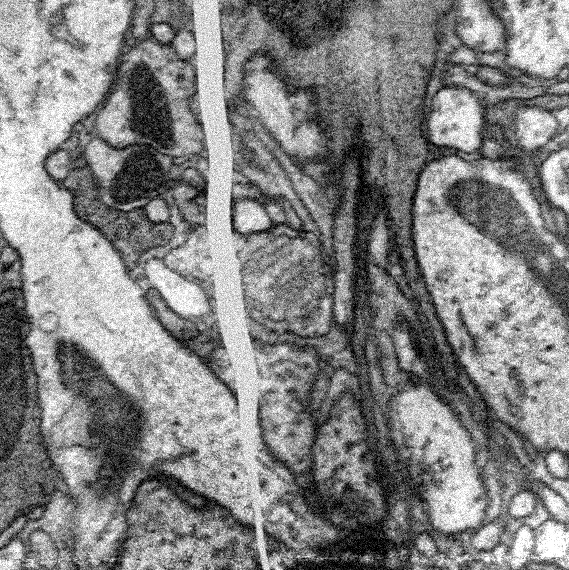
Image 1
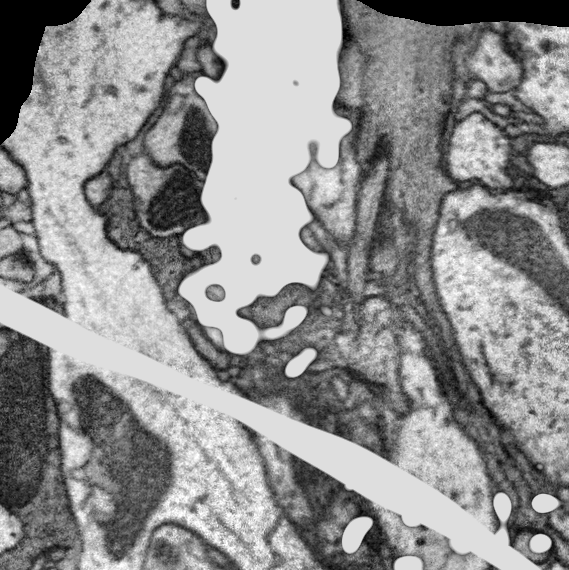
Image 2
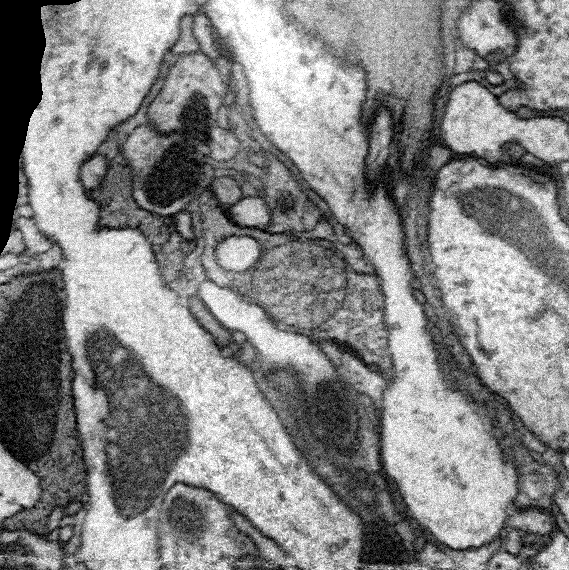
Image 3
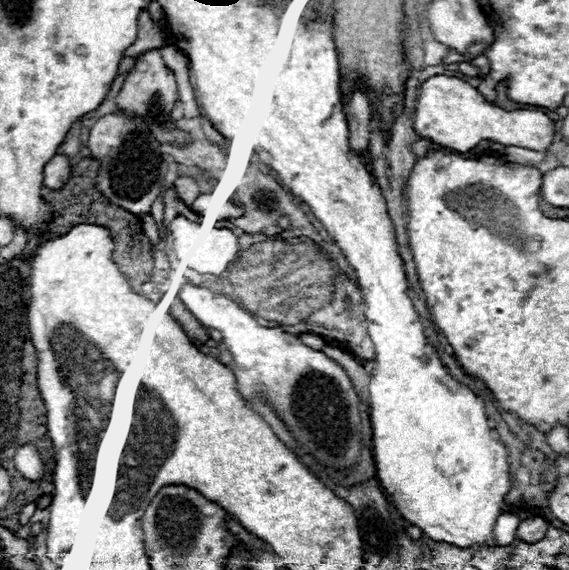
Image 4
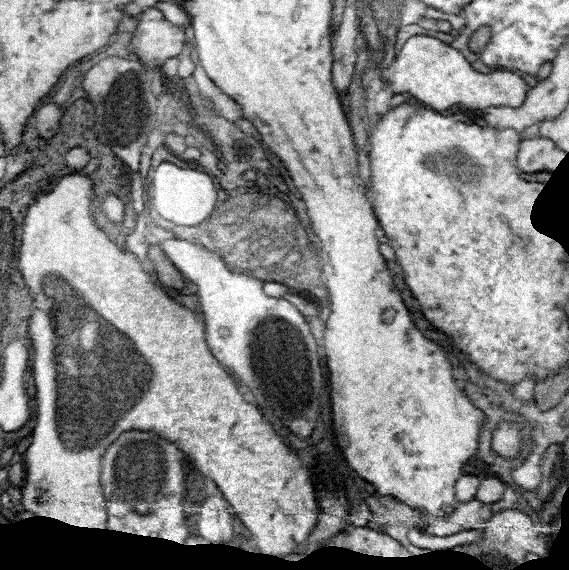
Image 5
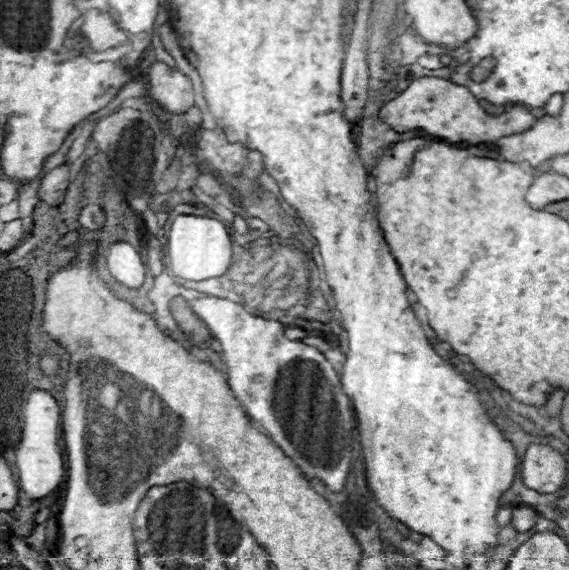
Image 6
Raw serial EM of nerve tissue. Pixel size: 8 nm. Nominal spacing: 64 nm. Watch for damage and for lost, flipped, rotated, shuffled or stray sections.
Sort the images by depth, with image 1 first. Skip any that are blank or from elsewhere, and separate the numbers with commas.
1, 2, 3, 4, 5, 6

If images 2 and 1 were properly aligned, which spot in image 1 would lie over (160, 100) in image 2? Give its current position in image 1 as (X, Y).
(113, 75)

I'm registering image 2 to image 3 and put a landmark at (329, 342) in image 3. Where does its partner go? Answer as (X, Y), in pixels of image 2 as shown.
(329, 366)

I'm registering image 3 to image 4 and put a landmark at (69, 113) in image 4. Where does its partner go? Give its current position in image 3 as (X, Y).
(106, 117)

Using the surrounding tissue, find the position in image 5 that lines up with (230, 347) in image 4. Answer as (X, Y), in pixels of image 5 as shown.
(204, 296)

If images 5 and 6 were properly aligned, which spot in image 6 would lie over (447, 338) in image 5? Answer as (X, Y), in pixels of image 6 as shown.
(472, 374)

